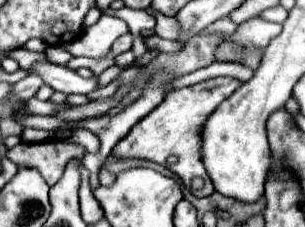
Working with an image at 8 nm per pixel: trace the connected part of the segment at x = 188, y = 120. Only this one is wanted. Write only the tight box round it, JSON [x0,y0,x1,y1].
[112,76,242,196]

